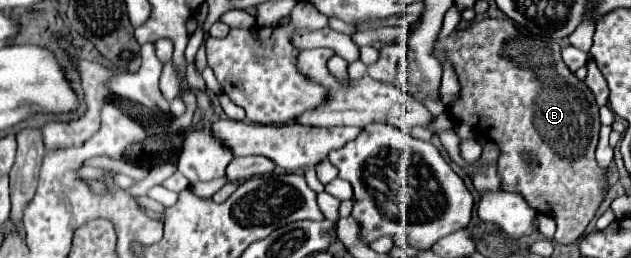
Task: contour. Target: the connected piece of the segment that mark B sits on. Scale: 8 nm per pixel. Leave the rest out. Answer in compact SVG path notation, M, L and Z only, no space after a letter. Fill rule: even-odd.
M483 18L465 30L457 30L447 38L437 40L433 54L451 62L461 84L459 98L449 108L451 118L469 124L477 134L489 138L499 148L497 164L503 188L509 192L521 192L533 210L553 216L557 222L557 242L575 242L605 200L607 170L595 160L601 126L599 106L587 84L577 80L577 76L563 64L561 46L553 40L523 34L509 18ZM523 152L529 152L537 166L529 166Z

